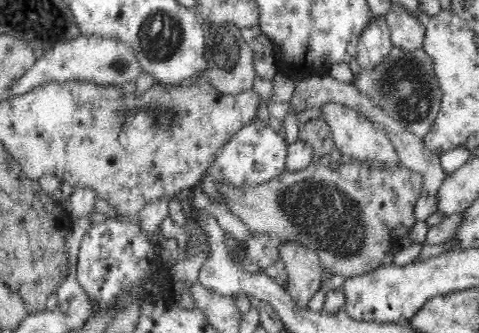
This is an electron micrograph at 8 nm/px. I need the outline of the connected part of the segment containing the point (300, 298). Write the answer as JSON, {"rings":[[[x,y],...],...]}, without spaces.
{"rings":[[[286,241],[278,245],[280,260],[286,266],[287,279],[284,285],[294,303],[306,309],[310,299],[320,289],[325,270],[319,255],[312,247]]]}

